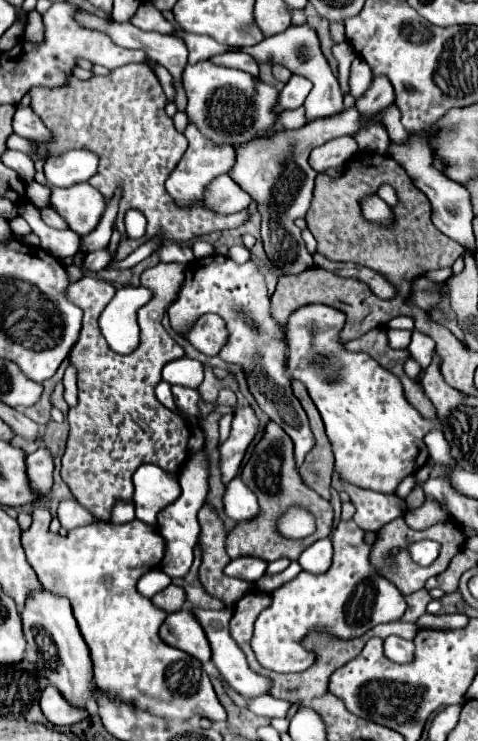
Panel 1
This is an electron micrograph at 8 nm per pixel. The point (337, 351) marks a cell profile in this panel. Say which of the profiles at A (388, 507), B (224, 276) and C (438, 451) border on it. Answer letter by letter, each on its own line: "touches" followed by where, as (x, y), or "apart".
A: touches (362, 487)
B: touches (287, 353)
C: touches (424, 441)

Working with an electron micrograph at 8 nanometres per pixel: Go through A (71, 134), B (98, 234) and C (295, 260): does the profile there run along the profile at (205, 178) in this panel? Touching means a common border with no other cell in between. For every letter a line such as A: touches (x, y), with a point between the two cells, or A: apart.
A: touches (171, 174)
B: apart
C: touches (233, 160)

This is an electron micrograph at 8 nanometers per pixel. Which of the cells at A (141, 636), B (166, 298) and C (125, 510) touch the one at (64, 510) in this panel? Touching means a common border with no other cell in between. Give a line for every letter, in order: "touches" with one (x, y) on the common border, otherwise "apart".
A: touches (81, 524)
B: touches (85, 508)
C: apart

